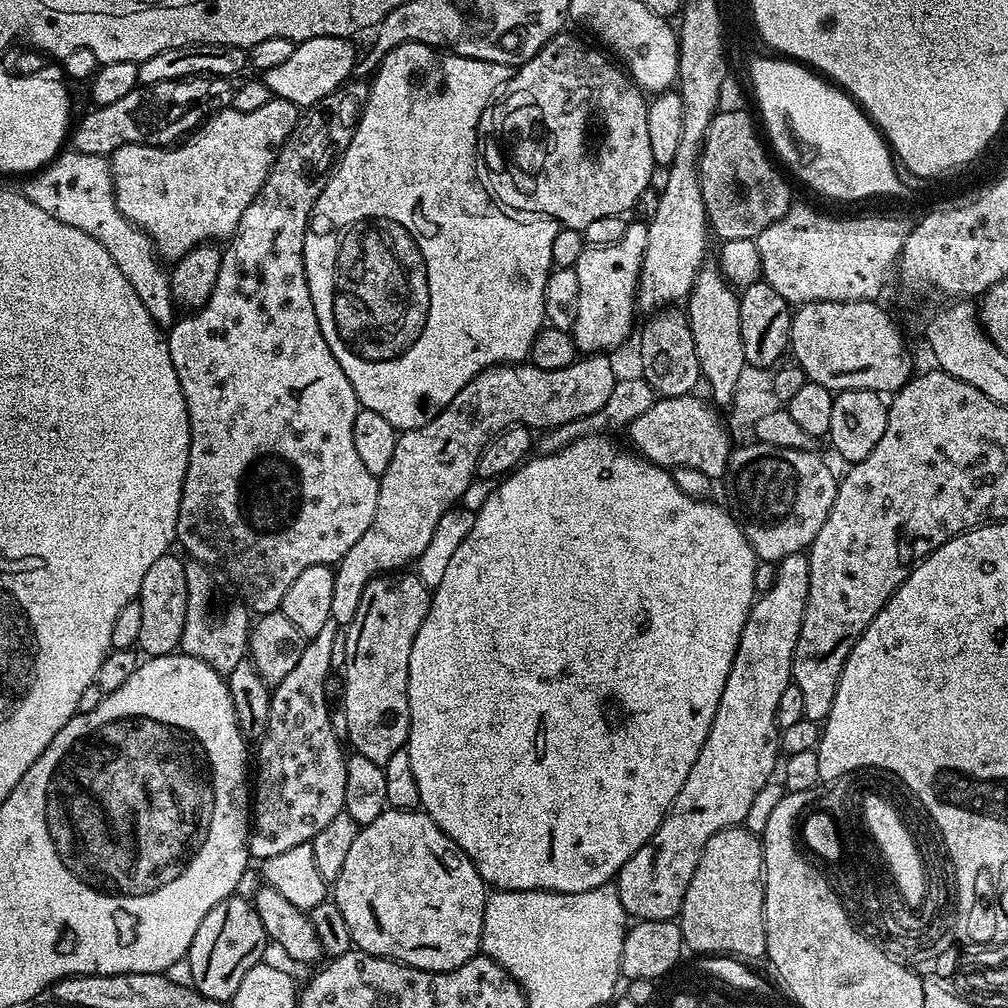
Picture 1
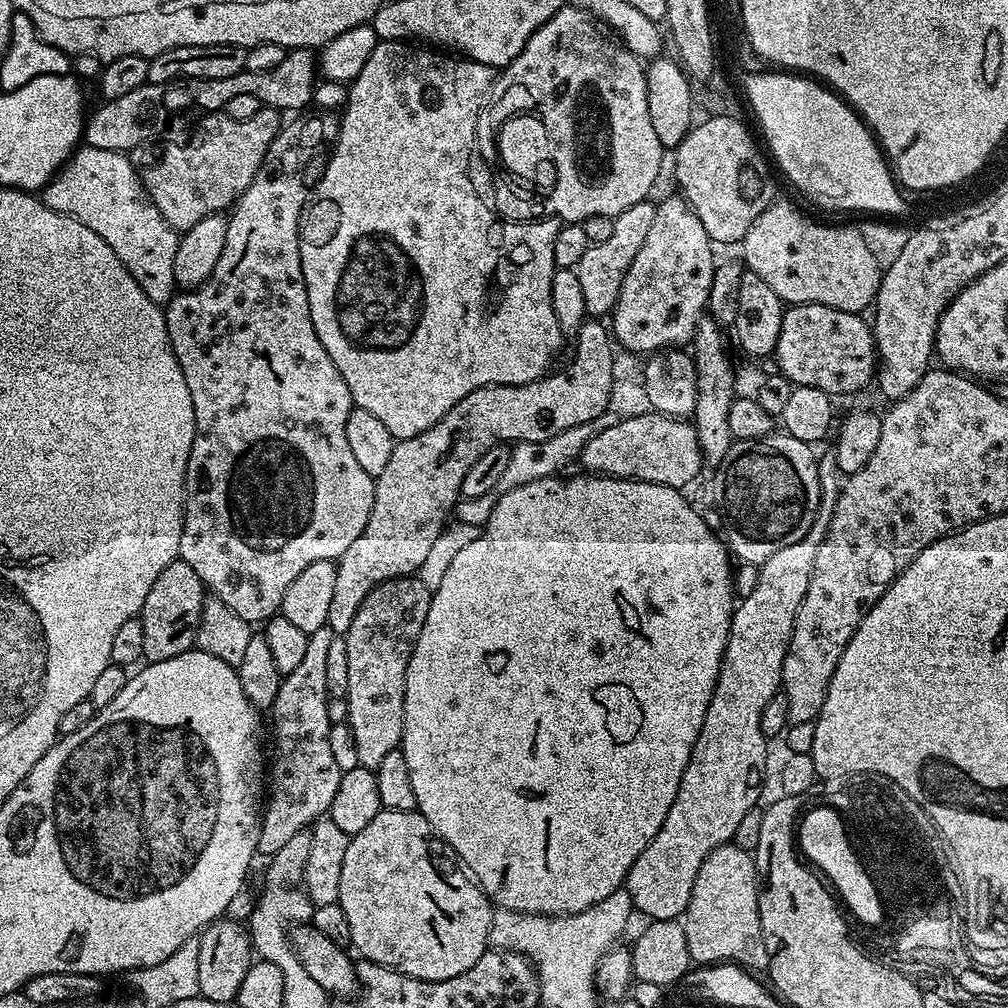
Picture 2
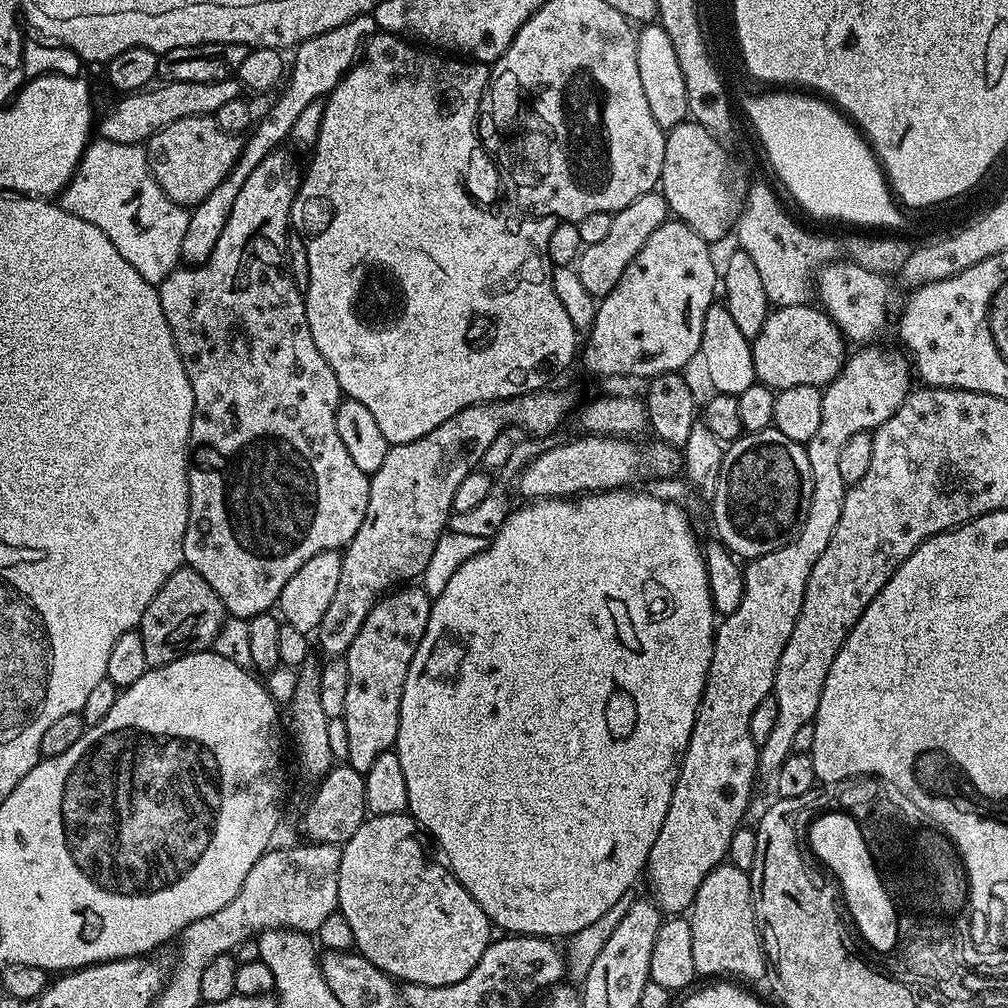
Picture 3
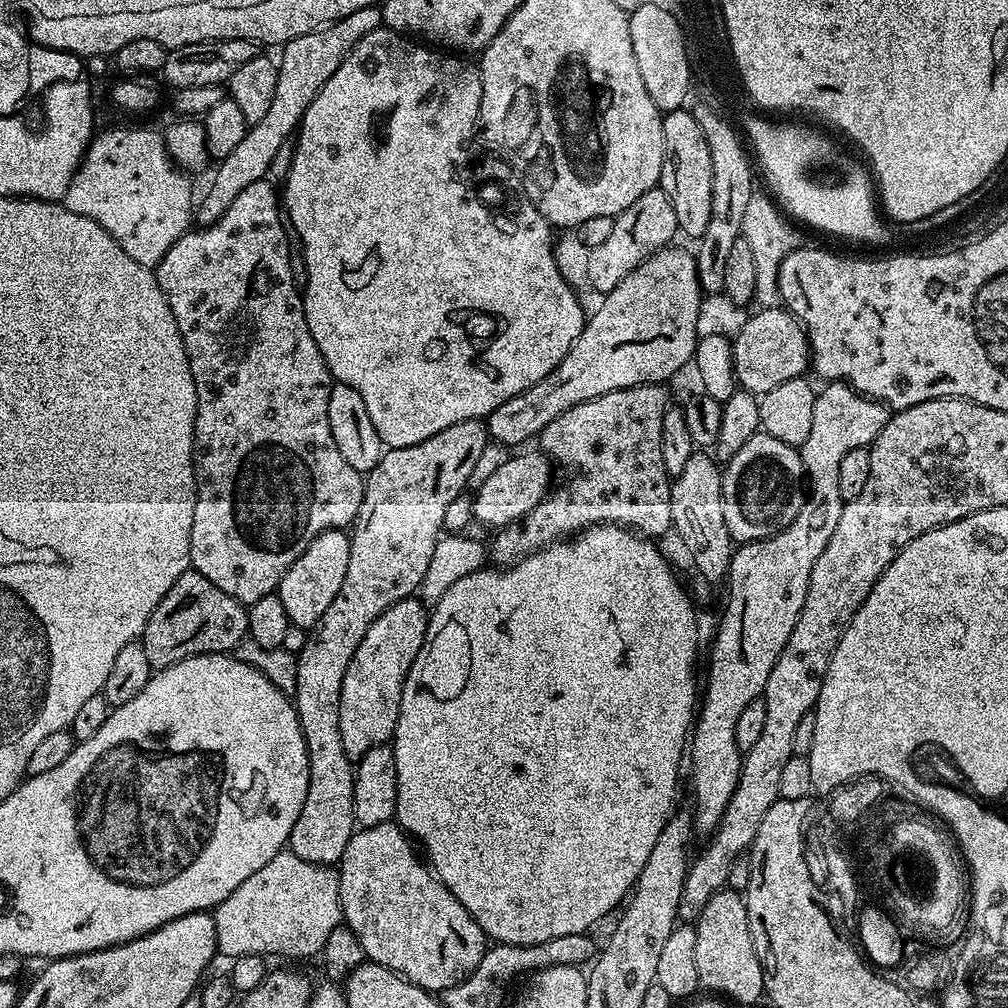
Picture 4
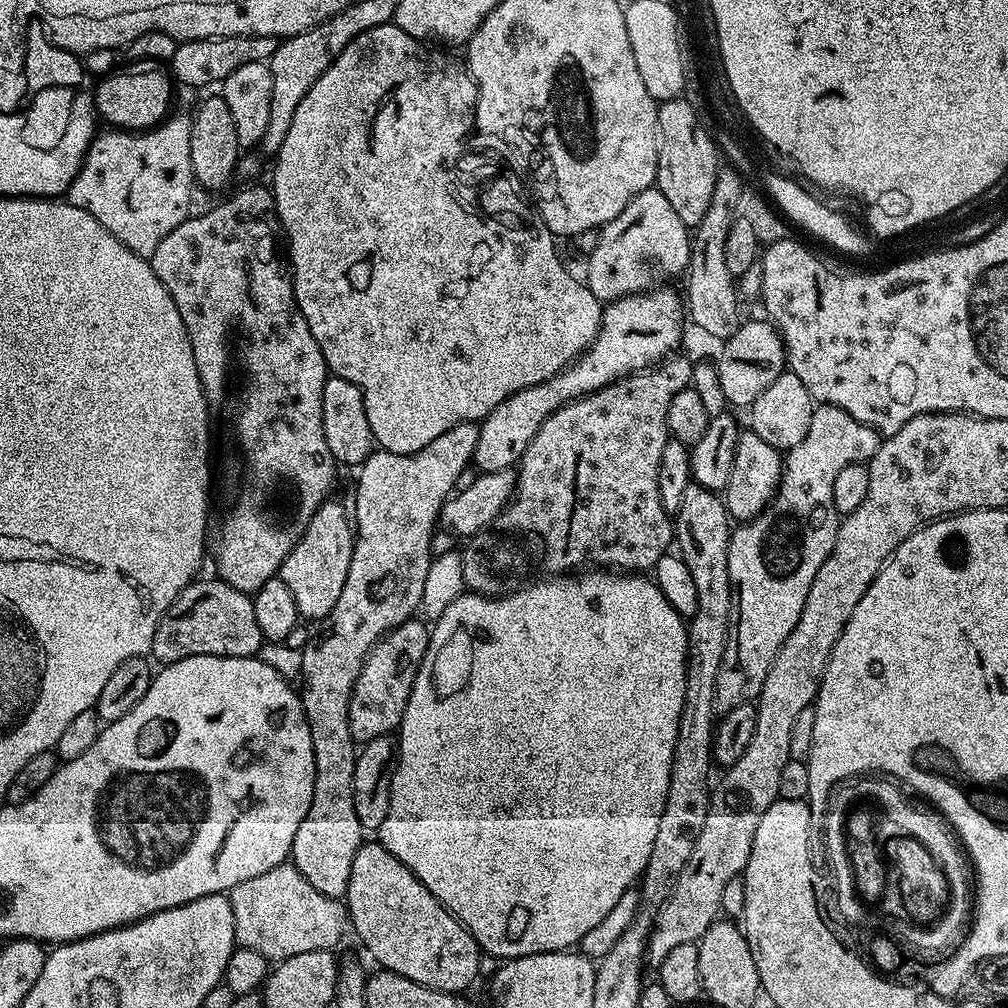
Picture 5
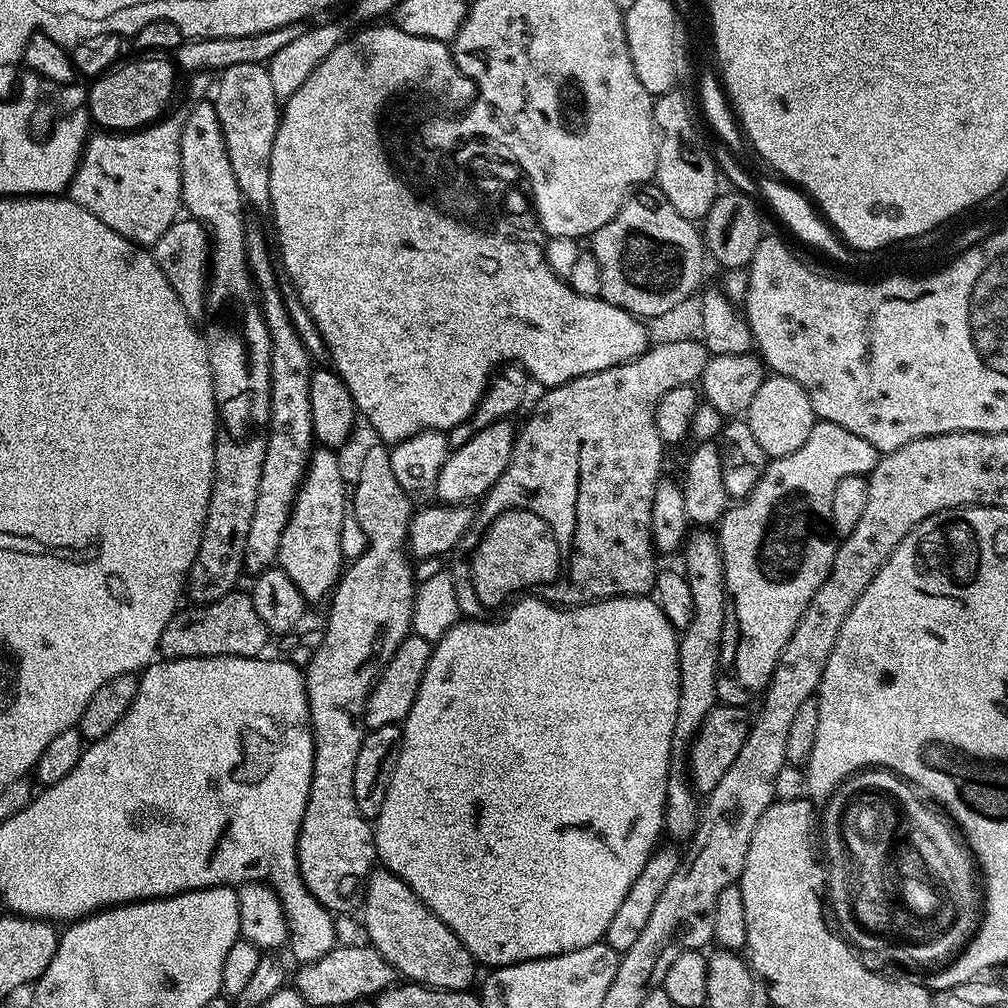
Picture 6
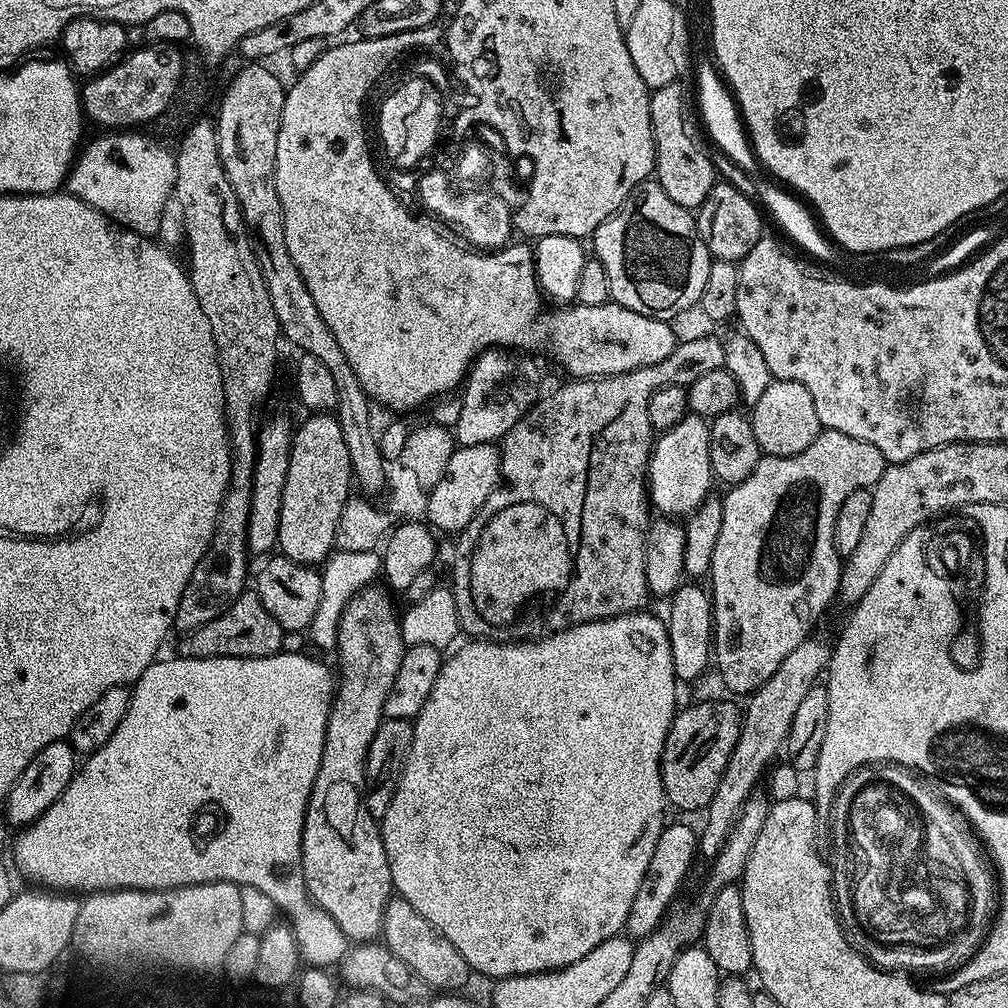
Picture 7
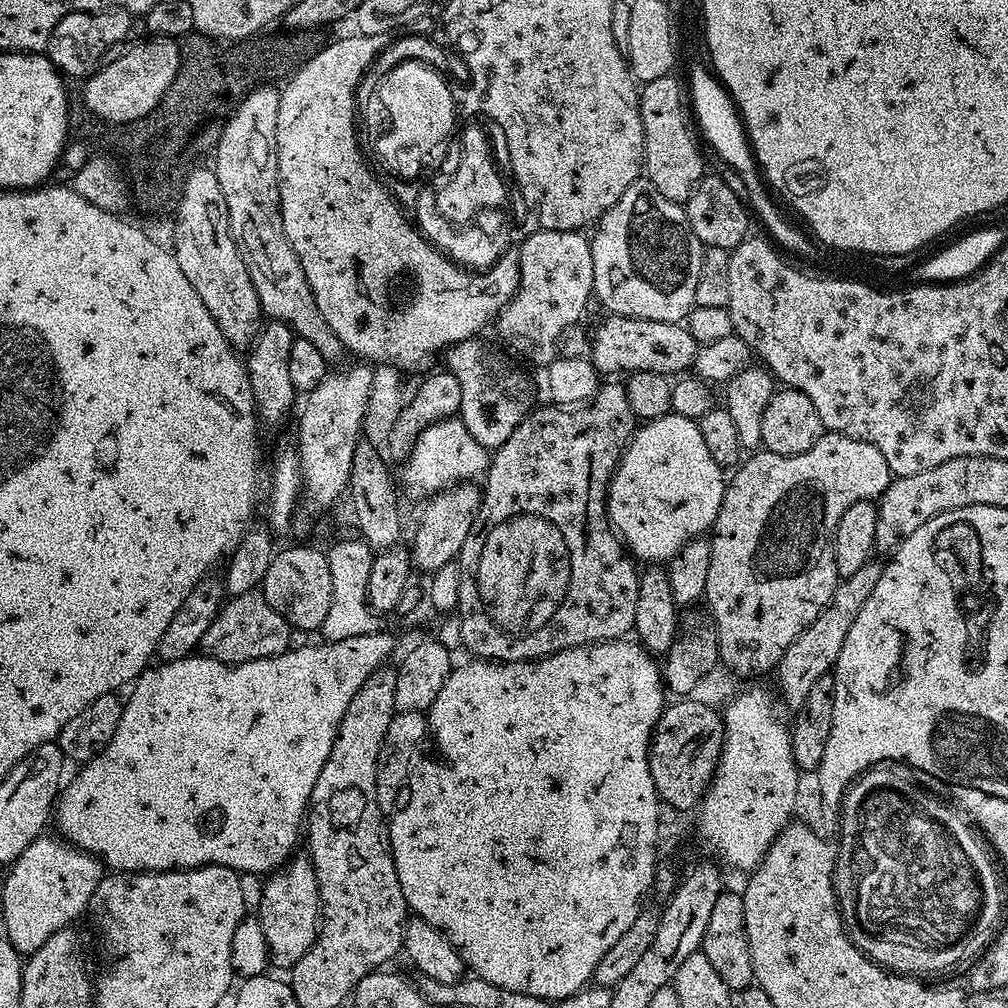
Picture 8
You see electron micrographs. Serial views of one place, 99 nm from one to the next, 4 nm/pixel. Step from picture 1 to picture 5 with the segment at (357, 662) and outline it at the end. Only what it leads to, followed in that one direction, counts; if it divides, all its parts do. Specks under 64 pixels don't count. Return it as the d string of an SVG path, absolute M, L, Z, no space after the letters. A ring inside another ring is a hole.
M413 618L402 622L396 628L392 628L368 651L368 657L364 659L364 665L354 682L352 697L350 698L348 722L353 740L361 745L366 745L374 738L382 738L395 733L399 729L402 722L402 714L406 714L406 702L410 698L410 690L414 686L414 678L422 666L422 658L426 658L429 635L429 625L423 619Z

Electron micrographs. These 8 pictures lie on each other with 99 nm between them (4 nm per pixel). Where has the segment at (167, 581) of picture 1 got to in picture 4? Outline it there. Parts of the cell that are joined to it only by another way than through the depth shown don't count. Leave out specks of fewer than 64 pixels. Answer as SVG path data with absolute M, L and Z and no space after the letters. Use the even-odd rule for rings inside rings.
M195 570L181 574L178 582L166 590L166 598L154 606L150 618L144 627L142 643L146 650L146 658L150 658L150 666L154 670L169 668L191 656L210 656L228 654L235 650L248 636L248 609L238 603L230 594L218 590L210 578L202 578Z

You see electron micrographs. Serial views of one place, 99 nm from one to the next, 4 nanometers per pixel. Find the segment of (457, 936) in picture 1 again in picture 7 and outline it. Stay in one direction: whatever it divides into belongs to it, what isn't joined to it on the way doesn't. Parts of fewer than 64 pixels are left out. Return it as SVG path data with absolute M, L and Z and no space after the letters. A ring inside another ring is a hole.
M399 898L389 900L384 915L382 940L391 952L398 954L398 958L406 962L406 966L411 966L417 974L422 974L424 981L433 990L463 989L460 987L470 977L468 963L462 958L462 954L458 954L452 943L434 926L430 926L430 922L426 922L426 918L422 918L422 914L418 914L418 910L410 906L410 902Z

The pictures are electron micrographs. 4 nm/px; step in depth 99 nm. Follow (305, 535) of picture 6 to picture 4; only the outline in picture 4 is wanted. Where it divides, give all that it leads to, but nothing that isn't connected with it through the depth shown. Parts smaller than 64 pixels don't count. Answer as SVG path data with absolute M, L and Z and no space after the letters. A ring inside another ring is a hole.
M331 528L318 534L318 538L314 538L314 542L310 542L310 546L302 550L302 554L298 554L294 566L286 570L278 595L282 598L282 606L286 610L291 627L311 630L318 618L326 614L326 609L330 607L330 602L334 602L338 590L342 590L342 578L346 578L346 566L350 566L351 545L347 531Z

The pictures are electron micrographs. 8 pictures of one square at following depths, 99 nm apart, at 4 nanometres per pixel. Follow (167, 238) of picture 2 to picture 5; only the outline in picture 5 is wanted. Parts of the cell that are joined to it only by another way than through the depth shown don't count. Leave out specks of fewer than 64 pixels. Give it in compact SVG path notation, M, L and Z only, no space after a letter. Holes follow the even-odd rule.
M169 115L163 122L147 130L108 130L105 136L97 135L88 145L82 166L68 187L66 199L78 210L86 210L122 246L134 254L151 258L158 250L158 242L188 219L192 208L192 167L190 166L190 130L192 121L187 115Z

